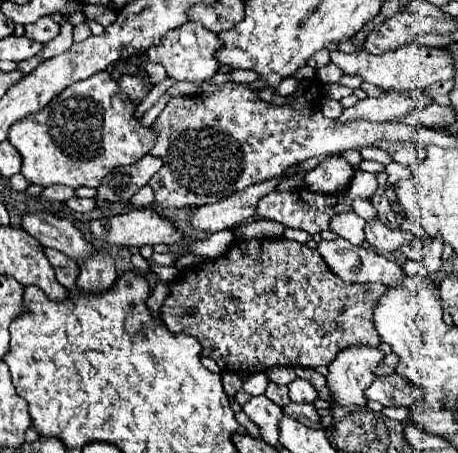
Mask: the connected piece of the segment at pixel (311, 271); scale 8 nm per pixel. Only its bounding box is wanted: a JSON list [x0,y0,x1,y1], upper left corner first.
[160,239,386,375]

